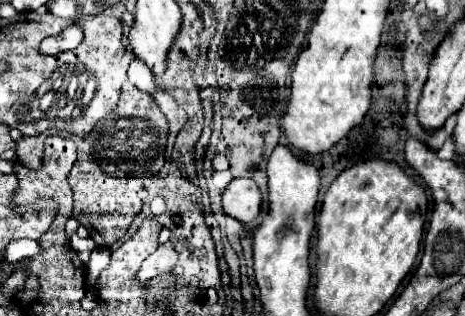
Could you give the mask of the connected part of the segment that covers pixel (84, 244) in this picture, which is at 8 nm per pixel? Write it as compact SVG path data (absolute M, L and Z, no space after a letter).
M73 233L71 235L71 247L75 249L75 251L91 251L91 249L95 249L95 241L93 239L81 239L77 233Z

